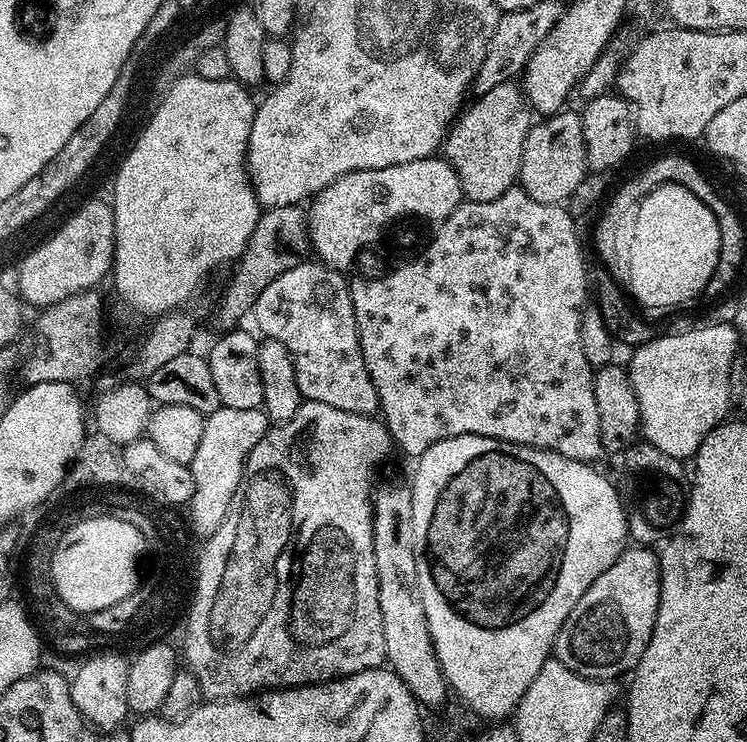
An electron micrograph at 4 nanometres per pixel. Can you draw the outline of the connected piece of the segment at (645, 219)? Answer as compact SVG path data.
M659 184L640 201L635 216L636 225L628 244L626 283L631 299L648 308L676 308L690 303L707 289L718 266L720 231L714 214L686 186Z

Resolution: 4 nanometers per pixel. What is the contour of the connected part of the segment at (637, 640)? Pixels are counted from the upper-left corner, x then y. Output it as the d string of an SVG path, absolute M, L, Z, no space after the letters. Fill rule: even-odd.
M648 546L625 547L618 559L592 583L590 590L586 590L586 594L578 598L574 610L570 610L566 622L562 622L554 649L555 659L560 660L562 666L574 670L574 674L591 680L616 680L623 672L631 673L639 664L650 642L650 634L654 630L654 622L658 614L659 601L659 555Z

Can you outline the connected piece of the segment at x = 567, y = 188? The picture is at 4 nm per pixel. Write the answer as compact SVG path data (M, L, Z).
M568 111L553 112L537 119L526 134L518 184L526 194L530 194L530 198L534 198L534 202L563 205L590 172L586 142L582 138L580 112Z

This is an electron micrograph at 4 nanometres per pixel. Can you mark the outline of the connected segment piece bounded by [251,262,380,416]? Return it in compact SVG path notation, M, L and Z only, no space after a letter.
M305 262L294 266L286 270L286 274L278 274L278 278L274 278L274 282L270 282L270 286L266 286L262 294L258 294L251 315L256 316L261 337L282 342L282 346L290 350L298 390L304 400L326 402L326 406L334 406L334 410L346 410L359 416L372 416L379 409L380 399L362 358L362 346L354 318L352 289L349 277L345 273L335 272L333 268L319 262Z

